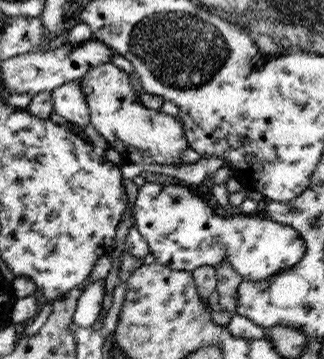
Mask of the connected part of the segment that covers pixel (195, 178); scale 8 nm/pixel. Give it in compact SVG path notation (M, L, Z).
M211 156L210 158L201 158L198 162L178 166L175 164L126 164L120 166L124 168L124 178L133 179L143 171L153 173L162 173L173 178L185 181L187 185L198 187L203 180L211 174L214 174L220 167L228 164L226 158L222 156Z

